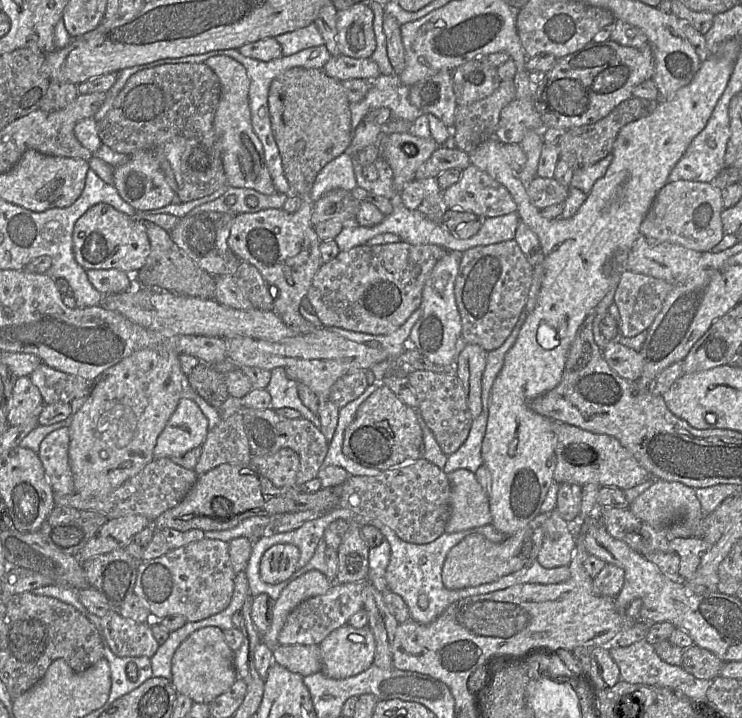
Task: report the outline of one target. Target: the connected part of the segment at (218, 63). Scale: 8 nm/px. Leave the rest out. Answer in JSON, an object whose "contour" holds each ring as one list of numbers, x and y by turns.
{"contour":[[212,56,205,61,218,76,221,83,221,98,215,115,215,131,220,144,227,185,248,188,271,195,276,191,269,173,263,145,252,127,249,104,250,78,246,68,228,56]]}

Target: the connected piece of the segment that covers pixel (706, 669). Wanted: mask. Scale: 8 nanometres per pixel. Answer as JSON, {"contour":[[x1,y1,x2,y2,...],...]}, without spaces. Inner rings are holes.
{"contour":[[693,644,683,649,682,668,698,679,713,680,719,676,724,662,707,649]]}

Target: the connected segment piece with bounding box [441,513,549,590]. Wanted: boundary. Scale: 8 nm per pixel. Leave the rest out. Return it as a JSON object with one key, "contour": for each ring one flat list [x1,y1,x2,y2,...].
{"contour":[[539,513,525,528,500,543,494,543,479,533,466,536,450,549,445,558,441,572,444,586,449,590,458,590,491,583,536,561,543,544,548,515]]}

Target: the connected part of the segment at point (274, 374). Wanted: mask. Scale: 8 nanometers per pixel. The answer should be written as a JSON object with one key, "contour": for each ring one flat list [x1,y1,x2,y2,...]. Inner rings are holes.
{"contour":[[276,367,271,370,271,380,266,390,271,395,270,408,277,410,288,407,297,410,301,417,311,421,319,428,319,419,301,401,297,389,294,371,290,368]]}

